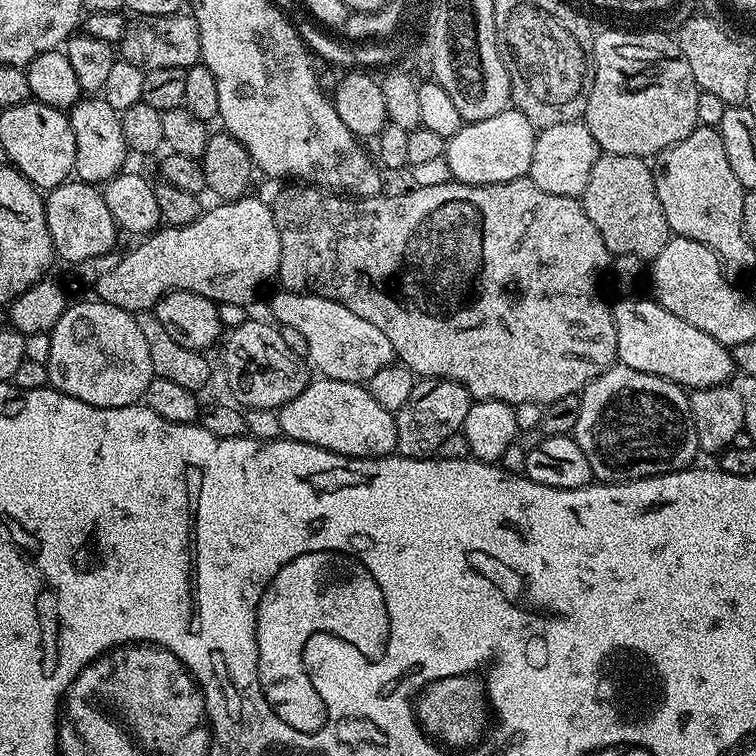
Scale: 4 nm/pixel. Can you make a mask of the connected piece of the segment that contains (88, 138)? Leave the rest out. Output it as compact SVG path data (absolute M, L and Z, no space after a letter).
M92 94L81 98L67 113L70 130L74 130L74 150L76 151L75 179L82 184L103 186L108 180L114 179L119 172L125 171L124 164L130 159L126 146L126 138L122 138L122 122L120 113L110 106L99 95Z

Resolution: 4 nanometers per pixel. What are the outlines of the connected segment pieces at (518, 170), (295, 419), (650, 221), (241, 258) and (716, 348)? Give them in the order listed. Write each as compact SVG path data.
M514 106L502 109L494 118L465 123L446 144L451 179L461 184L501 184L527 177L537 131L526 114Z
M316 378L304 387L302 394L283 404L278 411L281 433L289 440L306 442L310 446L318 446L322 450L354 458L378 458L391 456L396 452L395 415L388 412L386 406L378 406L378 402L374 402L374 398L363 384Z
M602 154L598 158L598 162L594 162L594 170L590 172L590 182L586 182L586 190L582 197L582 203L586 214L590 218L590 222L594 222L594 226L598 226L598 234L602 234L602 242L606 242L609 253L613 257L621 256L622 254L634 254L638 258L642 258L646 262L651 262L656 259L658 254L662 254L662 246L666 246L666 242L670 239L670 229L666 222L666 214L662 214L662 202L658 202L658 190L656 189L656 178L653 169L648 169L649 161L638 156L610 156Z
M247 194L239 200L217 203L217 208L201 211L196 220L180 227L164 226L141 239L137 248L121 255L118 266L113 266L98 278L94 285L95 294L102 303L139 314L155 309L158 301L170 292L193 292L221 304L251 305L251 300L260 292L260 287L280 270L282 242L280 231L274 222L274 214L267 203L255 200Z
M655 298L620 299L624 300L612 304L619 363L666 378L685 390L713 388L731 381L734 376L731 351L710 338L710 334L698 330L698 326L690 326L690 322L682 322L678 314L670 314Z

